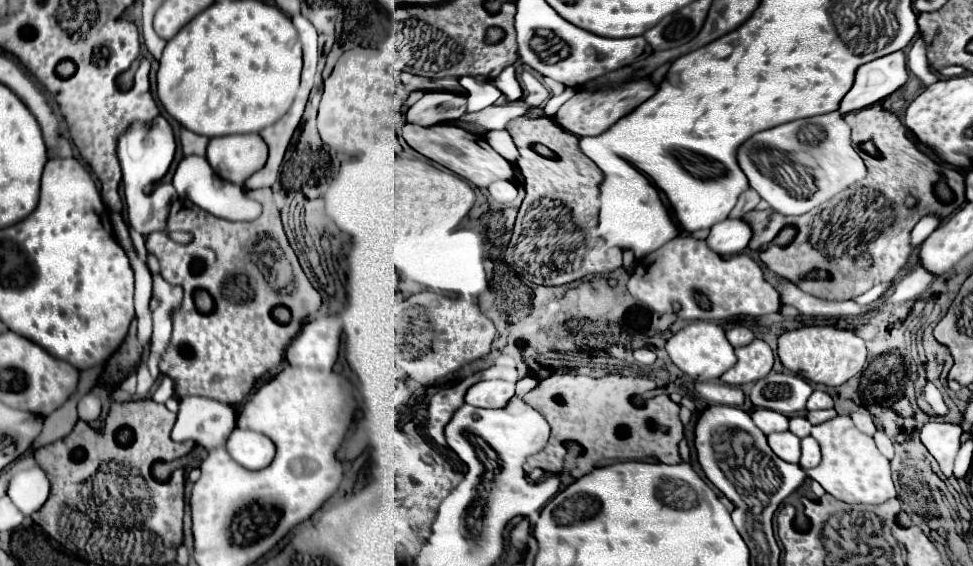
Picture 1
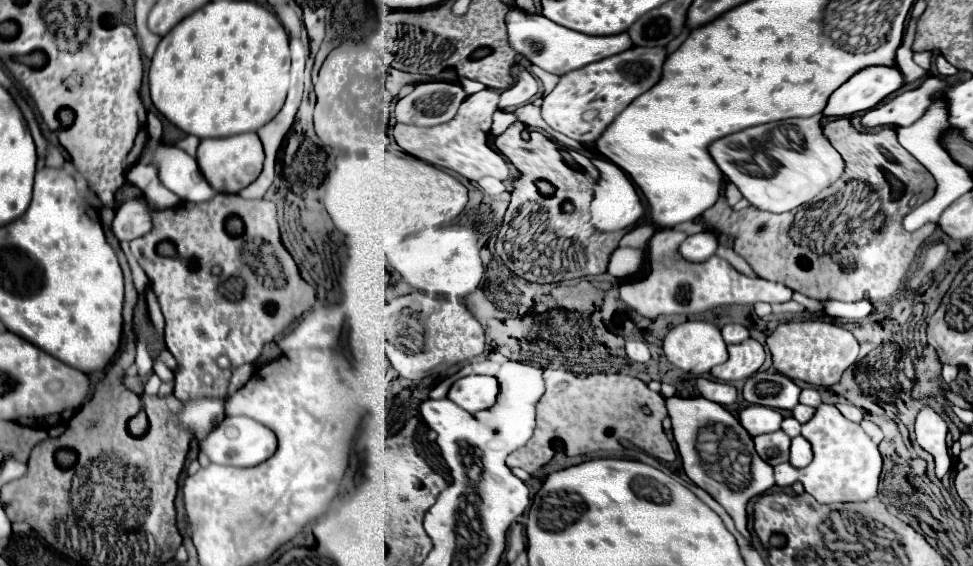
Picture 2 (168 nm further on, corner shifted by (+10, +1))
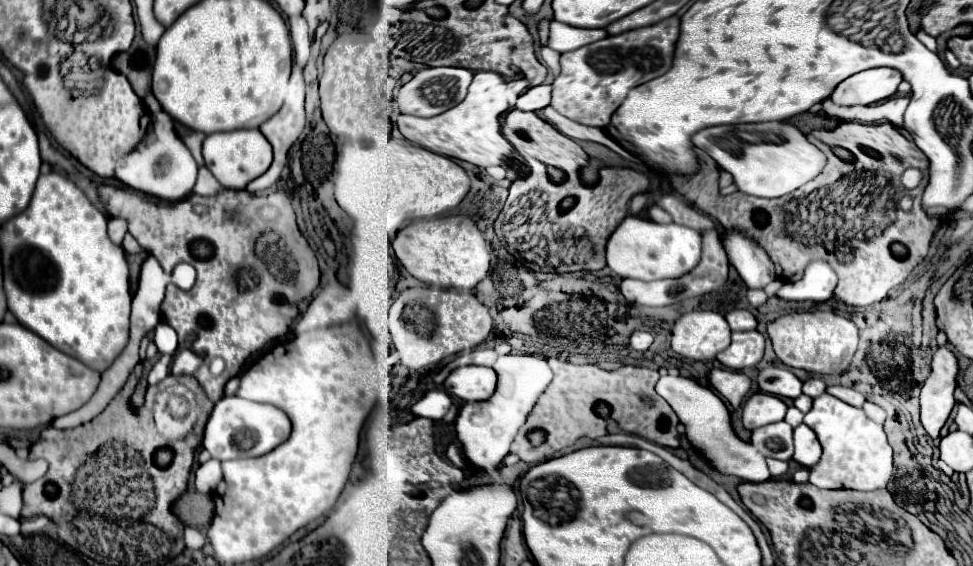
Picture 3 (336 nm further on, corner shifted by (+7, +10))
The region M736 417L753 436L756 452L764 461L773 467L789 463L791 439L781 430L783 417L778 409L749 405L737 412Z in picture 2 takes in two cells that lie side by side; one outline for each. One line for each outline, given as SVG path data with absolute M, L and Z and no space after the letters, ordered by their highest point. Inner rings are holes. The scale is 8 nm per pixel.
M749 405L748 408L737 412L736 417L741 426L744 426L744 429L753 437L781 430L783 421L778 409L760 405Z
M782 430L760 434L753 439L756 452L771 466L789 463L791 439Z

